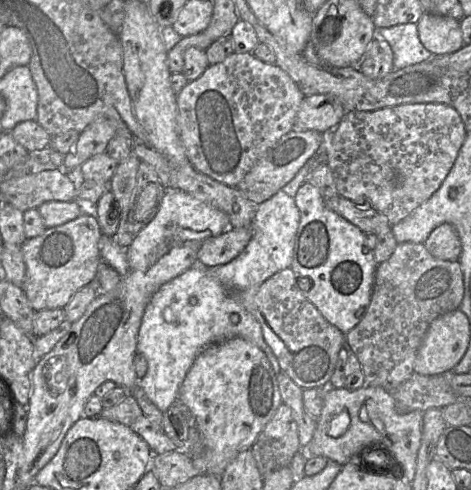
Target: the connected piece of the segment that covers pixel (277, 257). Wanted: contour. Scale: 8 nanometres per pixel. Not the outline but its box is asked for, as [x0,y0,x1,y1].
[136,156,313,412]

